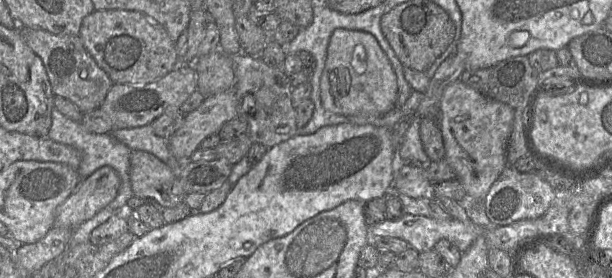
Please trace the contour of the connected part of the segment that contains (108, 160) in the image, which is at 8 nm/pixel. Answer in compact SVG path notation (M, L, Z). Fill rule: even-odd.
M55 107L52 109L51 127L48 137L58 143L72 146L80 154L80 164L77 168L77 173L81 179L90 176L94 171L103 167L111 166L118 173L121 184L115 199L106 207L112 211L123 211L127 213L126 204L133 196L131 182L130 182L130 153L131 150L125 144L119 142L110 133L96 134L87 131L81 123L75 122L63 114L61 114Z

